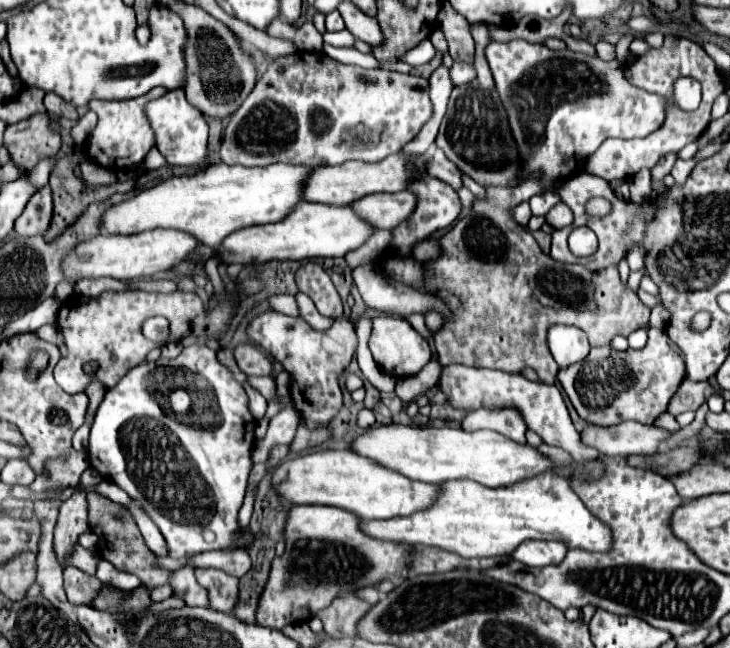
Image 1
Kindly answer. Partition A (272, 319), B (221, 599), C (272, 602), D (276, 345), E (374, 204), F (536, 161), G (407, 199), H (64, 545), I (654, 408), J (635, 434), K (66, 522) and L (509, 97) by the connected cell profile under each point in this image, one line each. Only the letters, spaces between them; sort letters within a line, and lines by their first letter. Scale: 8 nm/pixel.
A D
B
C
E G
F L
H K
I
J

